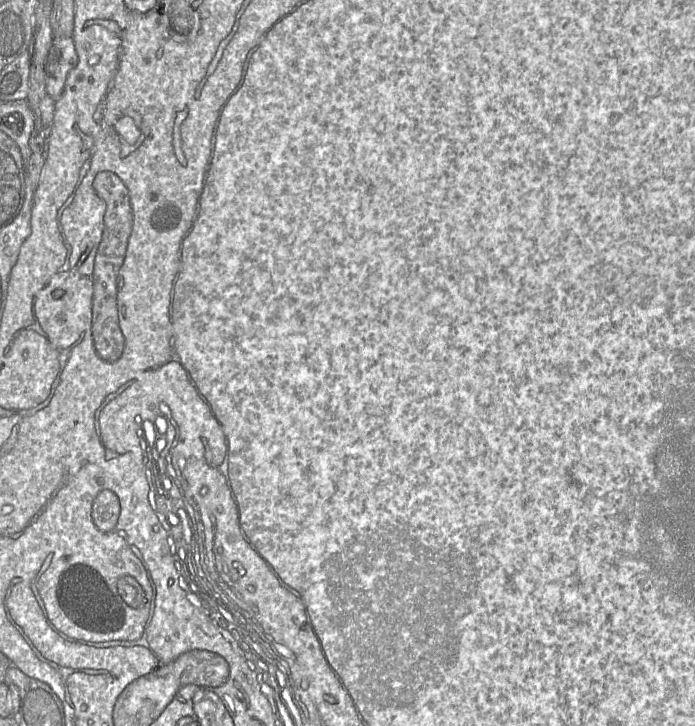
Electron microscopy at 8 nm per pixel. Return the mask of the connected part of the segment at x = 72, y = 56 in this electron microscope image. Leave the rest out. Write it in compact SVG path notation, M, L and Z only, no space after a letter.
M54 37L45 63L45 79L47 95L55 102L63 94L67 76L77 63L73 37Z

